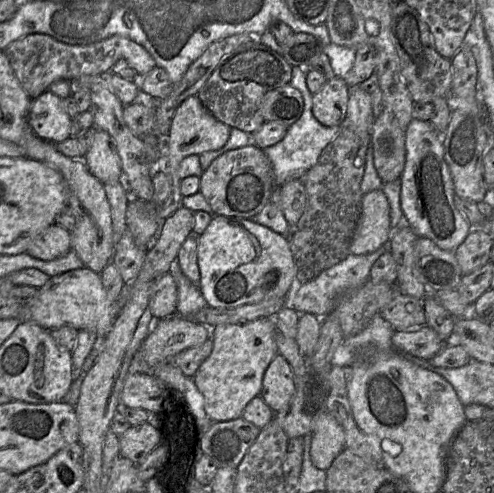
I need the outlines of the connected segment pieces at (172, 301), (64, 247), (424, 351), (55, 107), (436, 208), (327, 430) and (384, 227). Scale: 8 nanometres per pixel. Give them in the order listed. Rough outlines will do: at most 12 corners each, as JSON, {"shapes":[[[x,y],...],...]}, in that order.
{"shapes":[[[170,272],[153,284],[155,319],[178,315],[178,290]],[[52,224],[26,253],[52,261],[70,250],[71,232]],[[427,325],[394,331],[402,354],[428,361],[445,345]],[[51,91],[32,99],[28,124],[41,139],[70,138],[62,99]],[[412,118],[403,223],[453,252],[470,224],[454,204],[443,133]],[[327,411],[311,435],[311,460],[327,471],[346,448],[344,430]],[[379,189],[364,194],[350,254],[387,246],[389,203]]]}

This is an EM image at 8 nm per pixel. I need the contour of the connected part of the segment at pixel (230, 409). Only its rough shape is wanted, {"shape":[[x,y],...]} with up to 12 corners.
{"shape":[[273,317],[211,328],[193,381],[213,422],[242,417],[278,353]]}

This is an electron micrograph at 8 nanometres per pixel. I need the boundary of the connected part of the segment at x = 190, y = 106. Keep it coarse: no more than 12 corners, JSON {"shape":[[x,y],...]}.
{"shape":[[198,95],[185,99],[172,119],[162,168],[171,190],[161,221],[181,205],[180,162],[218,150],[229,139]]}

